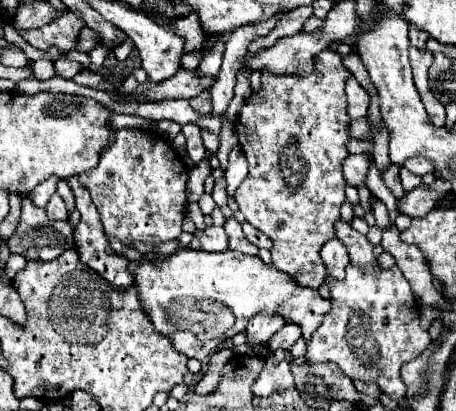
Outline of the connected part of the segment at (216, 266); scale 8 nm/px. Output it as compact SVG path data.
M182 248L160 262L130 262L130 272L136 276L134 282L138 284L140 302L154 322L154 328L168 336L178 352L200 362L204 362L220 342L244 332L248 320L256 314L280 314L286 322L298 324L302 338L310 342L322 318L330 312L330 302L322 298L318 290L298 286L272 264L264 264L258 256L246 256L242 252Z

